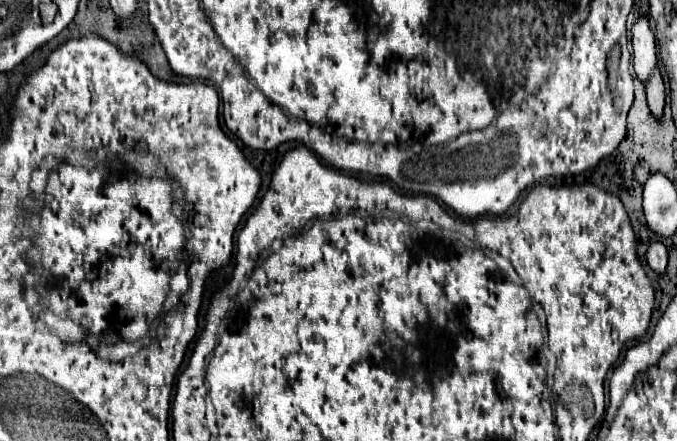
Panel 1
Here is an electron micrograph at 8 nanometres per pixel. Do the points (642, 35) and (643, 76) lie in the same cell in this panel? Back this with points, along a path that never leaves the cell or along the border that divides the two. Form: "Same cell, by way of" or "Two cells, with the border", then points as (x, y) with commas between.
Same cell, by way of (646, 56)

